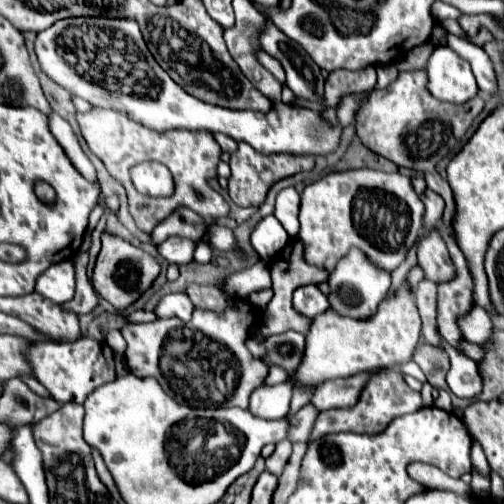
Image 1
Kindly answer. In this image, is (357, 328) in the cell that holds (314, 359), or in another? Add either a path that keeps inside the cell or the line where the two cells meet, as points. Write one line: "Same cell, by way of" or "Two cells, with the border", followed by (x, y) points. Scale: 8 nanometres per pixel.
Same cell, by way of (338, 352)

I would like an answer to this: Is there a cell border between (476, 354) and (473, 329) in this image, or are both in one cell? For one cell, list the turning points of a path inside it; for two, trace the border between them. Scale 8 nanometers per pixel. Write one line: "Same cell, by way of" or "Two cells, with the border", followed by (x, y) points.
Two cells, with the border (465, 339), (466, 341), (479, 345), (481, 348), (484, 349)

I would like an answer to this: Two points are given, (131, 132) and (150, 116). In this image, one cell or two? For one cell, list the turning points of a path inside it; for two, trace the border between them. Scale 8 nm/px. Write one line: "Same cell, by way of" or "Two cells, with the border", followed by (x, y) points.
Two cells, with the border (95, 108), (118, 111), (118, 113), (127, 115), (132, 121), (156, 131), (191, 129), (192, 131), (209, 131), (213, 134)

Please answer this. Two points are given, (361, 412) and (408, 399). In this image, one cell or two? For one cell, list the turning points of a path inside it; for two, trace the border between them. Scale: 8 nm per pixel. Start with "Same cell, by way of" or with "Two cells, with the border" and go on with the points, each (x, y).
Same cell, by way of (385, 403)

